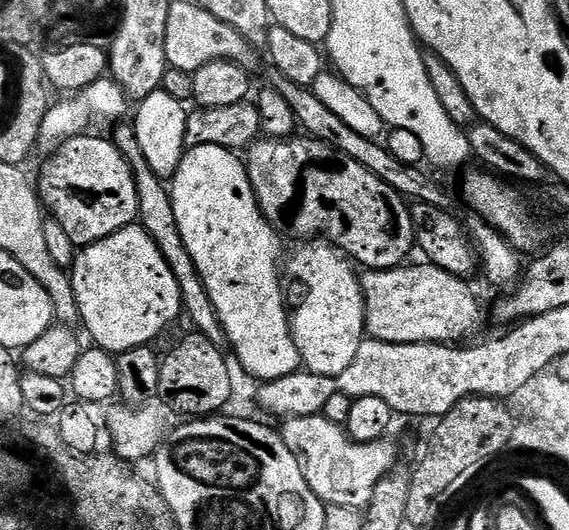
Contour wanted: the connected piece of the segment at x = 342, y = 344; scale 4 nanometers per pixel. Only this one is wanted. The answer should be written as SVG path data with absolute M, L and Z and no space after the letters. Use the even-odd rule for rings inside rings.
M316 242L301 243L304 245L289 260L288 257L286 260L287 275L289 272L294 279L304 283L304 297L290 316L292 341L298 346L298 354L307 371L323 376L337 376L342 374L342 370L346 370L346 366L350 366L350 362L354 362L354 354L358 354L358 346L366 339L364 295L360 276L355 272L357 269L353 261L344 255L344 249L337 248L335 244L329 242L312 243Z

